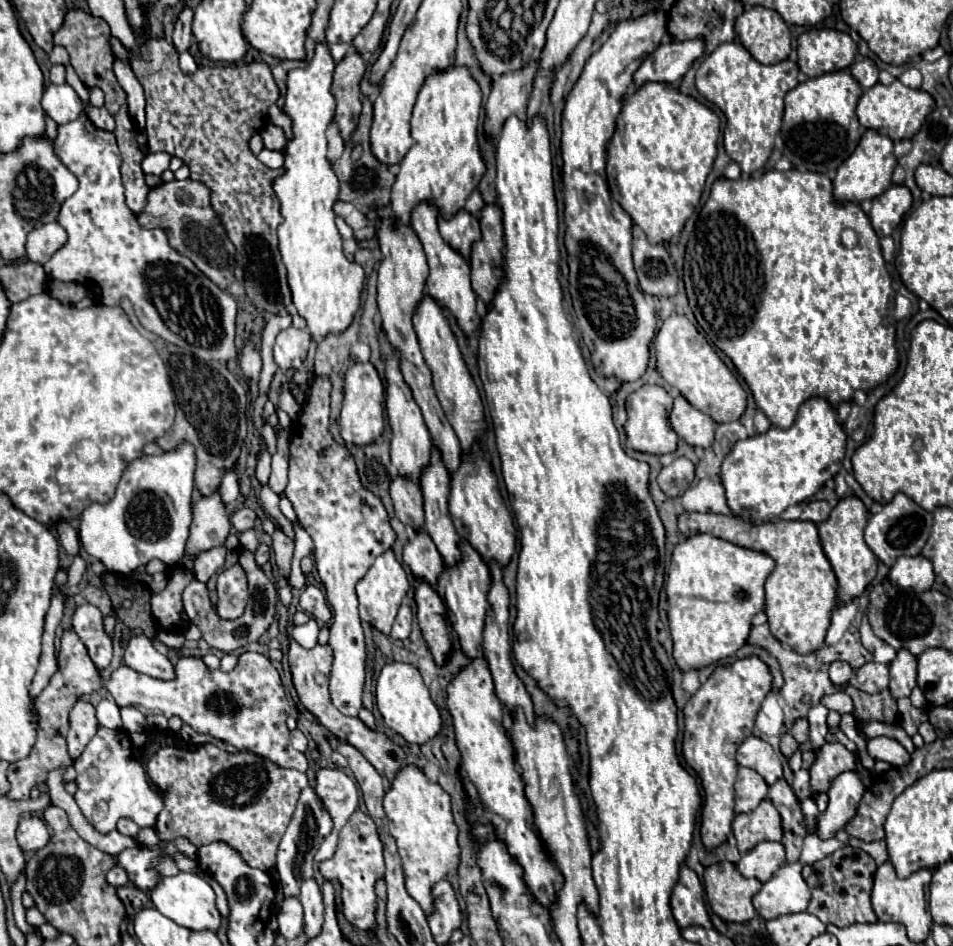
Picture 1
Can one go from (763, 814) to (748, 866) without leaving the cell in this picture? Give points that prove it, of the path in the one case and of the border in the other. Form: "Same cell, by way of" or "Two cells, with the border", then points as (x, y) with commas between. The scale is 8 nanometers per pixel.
Two cells, with the border (742, 855), (747, 854), (749, 850), (752, 850), (761, 842), (782, 843)

